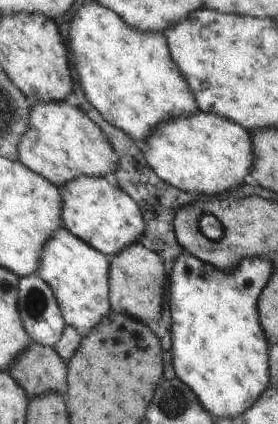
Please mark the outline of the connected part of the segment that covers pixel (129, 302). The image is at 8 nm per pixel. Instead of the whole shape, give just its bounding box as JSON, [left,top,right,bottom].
[109,242,168,327]

